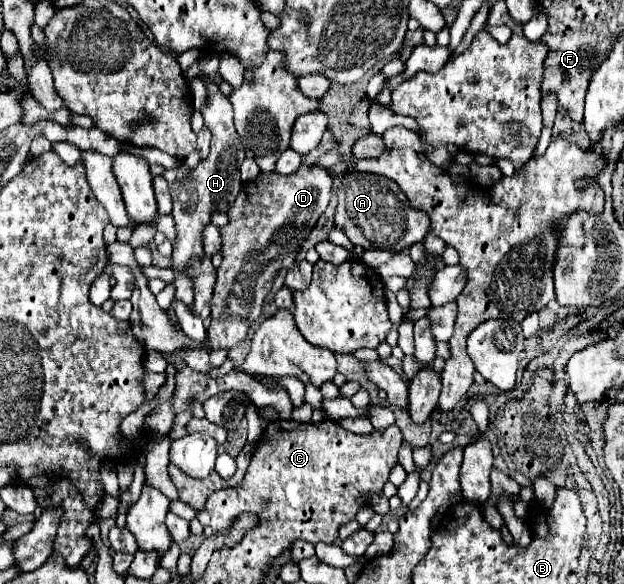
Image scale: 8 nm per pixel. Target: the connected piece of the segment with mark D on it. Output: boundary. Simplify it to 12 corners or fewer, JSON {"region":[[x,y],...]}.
{"region":[[327,169],[243,183],[207,329],[231,349],[329,205]]}

